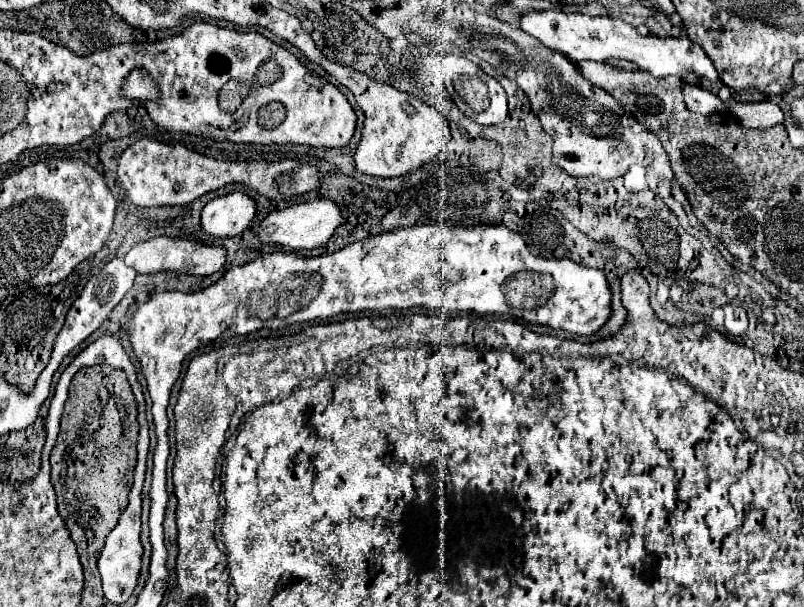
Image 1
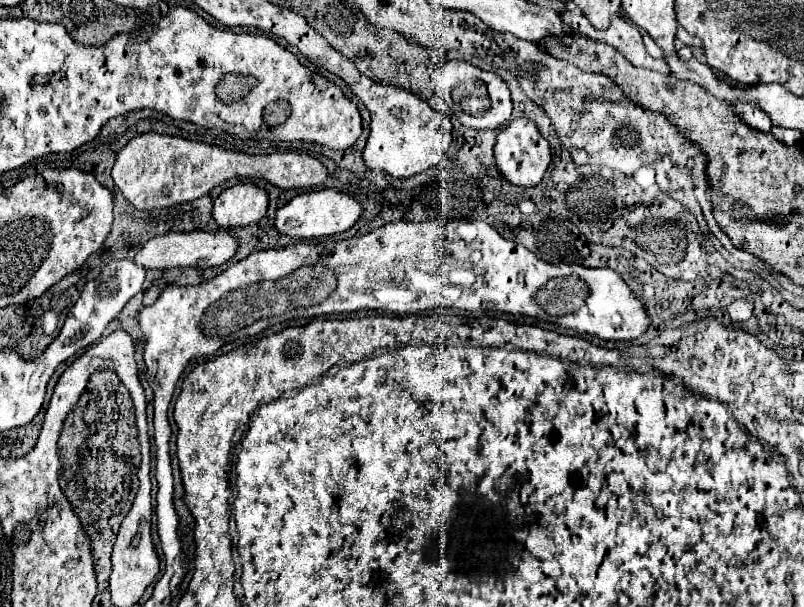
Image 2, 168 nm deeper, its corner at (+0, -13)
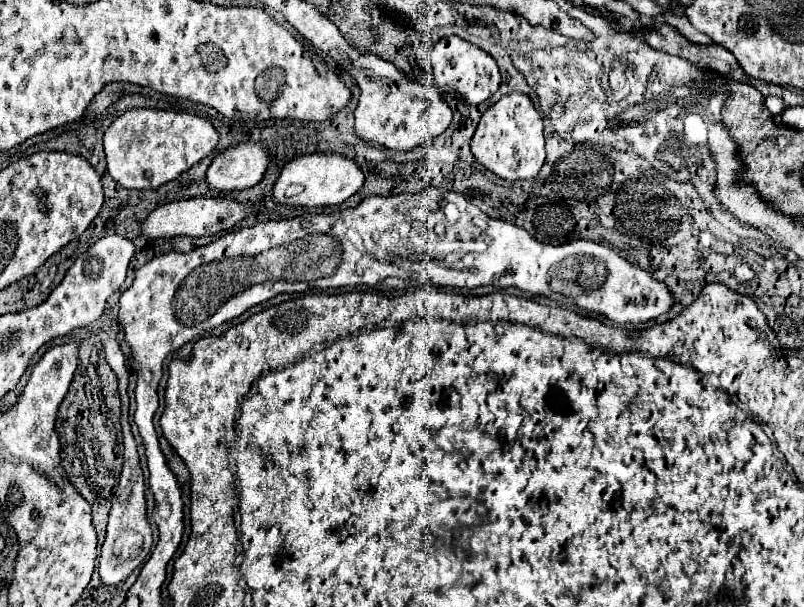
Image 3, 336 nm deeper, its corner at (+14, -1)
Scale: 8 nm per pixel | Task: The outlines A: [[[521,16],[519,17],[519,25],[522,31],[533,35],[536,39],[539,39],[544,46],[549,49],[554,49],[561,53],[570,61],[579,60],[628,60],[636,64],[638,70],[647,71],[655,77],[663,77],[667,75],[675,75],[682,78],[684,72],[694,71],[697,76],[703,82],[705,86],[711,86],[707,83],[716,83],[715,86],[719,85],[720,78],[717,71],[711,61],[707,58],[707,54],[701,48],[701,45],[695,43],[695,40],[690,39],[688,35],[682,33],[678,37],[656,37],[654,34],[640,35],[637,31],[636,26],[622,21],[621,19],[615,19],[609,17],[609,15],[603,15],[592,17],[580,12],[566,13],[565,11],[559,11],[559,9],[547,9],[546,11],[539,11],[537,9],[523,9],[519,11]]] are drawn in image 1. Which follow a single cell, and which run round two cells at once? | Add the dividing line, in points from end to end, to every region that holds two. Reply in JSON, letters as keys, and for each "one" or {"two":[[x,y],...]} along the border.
{"A":"one"}

